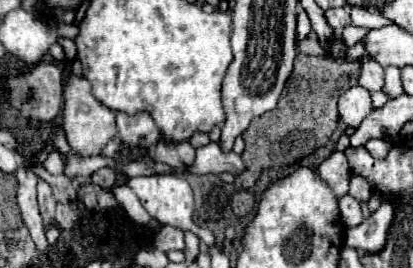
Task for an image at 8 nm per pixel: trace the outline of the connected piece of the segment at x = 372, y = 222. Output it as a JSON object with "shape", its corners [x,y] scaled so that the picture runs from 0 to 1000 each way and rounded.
{"shape":[[[935,739],[925,769],[886,813],[872,843],[838,858],[838,918],[862,925],[872,940],[915,940],[935,910],[939,851],[954,813],[954,746]]]}

